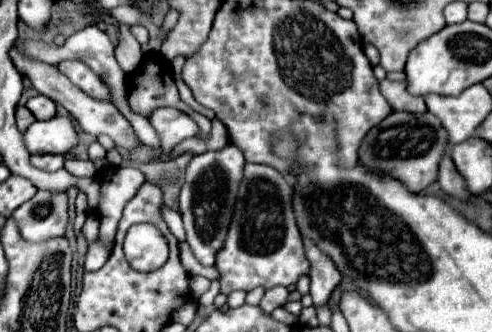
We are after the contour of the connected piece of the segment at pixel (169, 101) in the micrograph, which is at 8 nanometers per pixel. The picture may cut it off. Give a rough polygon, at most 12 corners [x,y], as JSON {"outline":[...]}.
{"outline":[[143,58],[129,106],[143,116],[161,106],[179,108],[206,138],[210,119],[181,102],[171,64]]}

